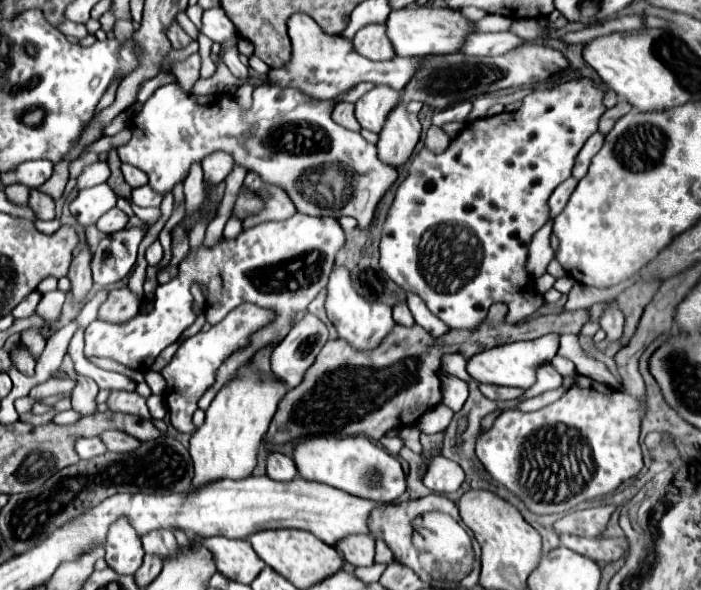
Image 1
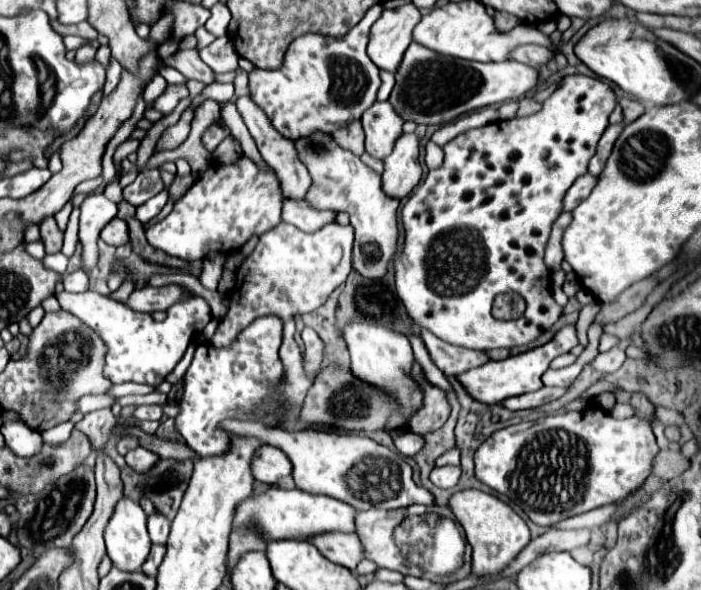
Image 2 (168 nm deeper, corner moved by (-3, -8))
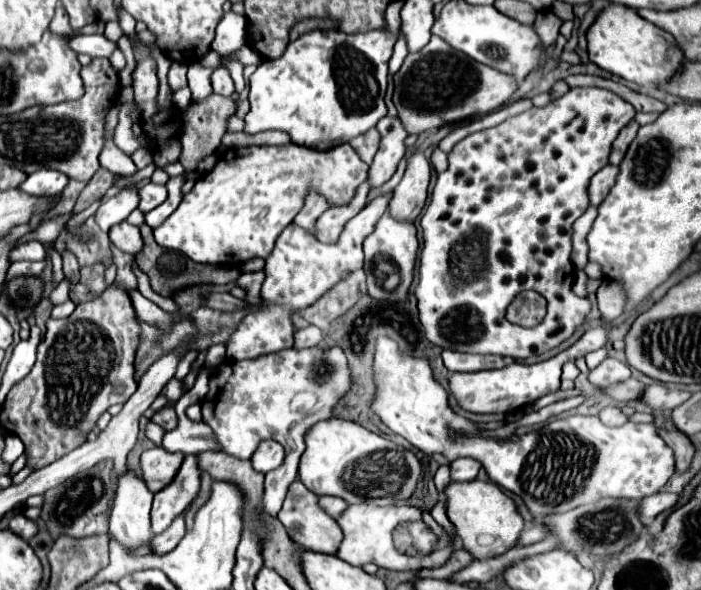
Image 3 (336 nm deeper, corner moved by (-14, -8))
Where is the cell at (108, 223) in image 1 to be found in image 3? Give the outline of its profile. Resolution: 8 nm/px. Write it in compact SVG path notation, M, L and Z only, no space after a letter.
M127 221L115 225L109 229L109 239L111 243L121 249L121 251L127 251L127 253L139 253L139 249L143 247L143 239L141 239L141 233L139 233L139 227L135 225L129 225Z

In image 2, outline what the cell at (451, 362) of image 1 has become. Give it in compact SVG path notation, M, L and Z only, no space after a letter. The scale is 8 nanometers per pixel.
M422 329L422 341L424 341L432 361L436 363L436 367L444 375L456 377L468 369L480 367L490 361L490 357L484 351L474 351L474 349L450 345L450 343L438 339L436 335L432 335L428 329Z

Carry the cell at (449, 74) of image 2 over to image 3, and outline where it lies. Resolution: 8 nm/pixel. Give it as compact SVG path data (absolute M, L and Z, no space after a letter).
M435 35L419 53L405 57L393 79L393 103L409 133L439 129L447 123L459 123L475 115L491 113L519 89L519 81L513 75L473 61L465 53L451 49L441 37Z

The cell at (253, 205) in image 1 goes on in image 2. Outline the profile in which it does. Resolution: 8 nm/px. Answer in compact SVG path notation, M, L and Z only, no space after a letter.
M240 155L234 163L224 165L218 161L210 161L208 169L198 177L198 181L174 203L174 209L168 217L158 221L154 227L146 229L146 239L152 247L180 259L204 259L208 253L222 253L228 255L230 251L238 251L252 235L260 237L272 227L276 227L282 217L282 189L276 173L268 169L260 169L252 159Z

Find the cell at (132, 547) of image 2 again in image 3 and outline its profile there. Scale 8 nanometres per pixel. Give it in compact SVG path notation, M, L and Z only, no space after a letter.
M131 471L119 477L115 503L111 509L109 535L127 551L135 551L153 539L151 533L151 491Z

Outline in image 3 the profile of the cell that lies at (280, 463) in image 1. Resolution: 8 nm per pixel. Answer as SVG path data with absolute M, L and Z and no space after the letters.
M265 441L257 447L257 451L251 457L253 469L259 473L269 473L273 469L279 469L285 461L285 449L277 441Z

